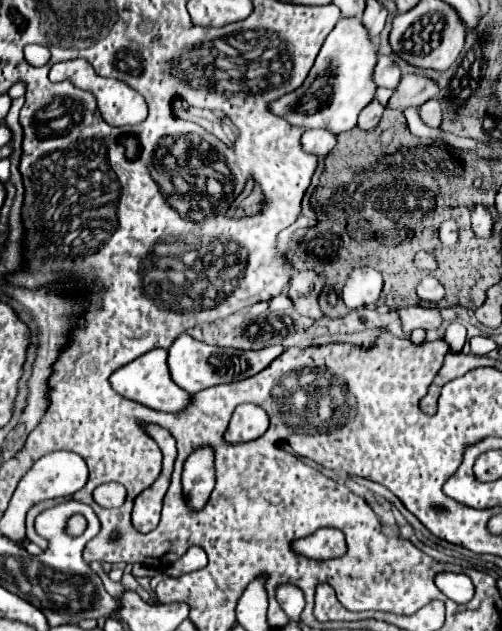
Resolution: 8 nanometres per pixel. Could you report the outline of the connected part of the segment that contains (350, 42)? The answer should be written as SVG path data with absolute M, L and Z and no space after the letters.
M340 18L336 28L328 34L304 84L298 90L268 102L268 110L292 126L302 126L304 132L314 128L324 128L332 134L348 132L356 126L360 110L374 98L376 84L370 80L370 76L376 58L378 54L368 40L362 22L358 18Z

